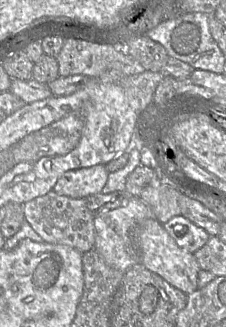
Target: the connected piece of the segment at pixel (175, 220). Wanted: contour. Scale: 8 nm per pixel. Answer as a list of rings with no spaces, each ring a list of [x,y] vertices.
[[[182,215],[171,218],[163,227],[180,248],[190,253],[201,249],[210,238],[203,228]]]

